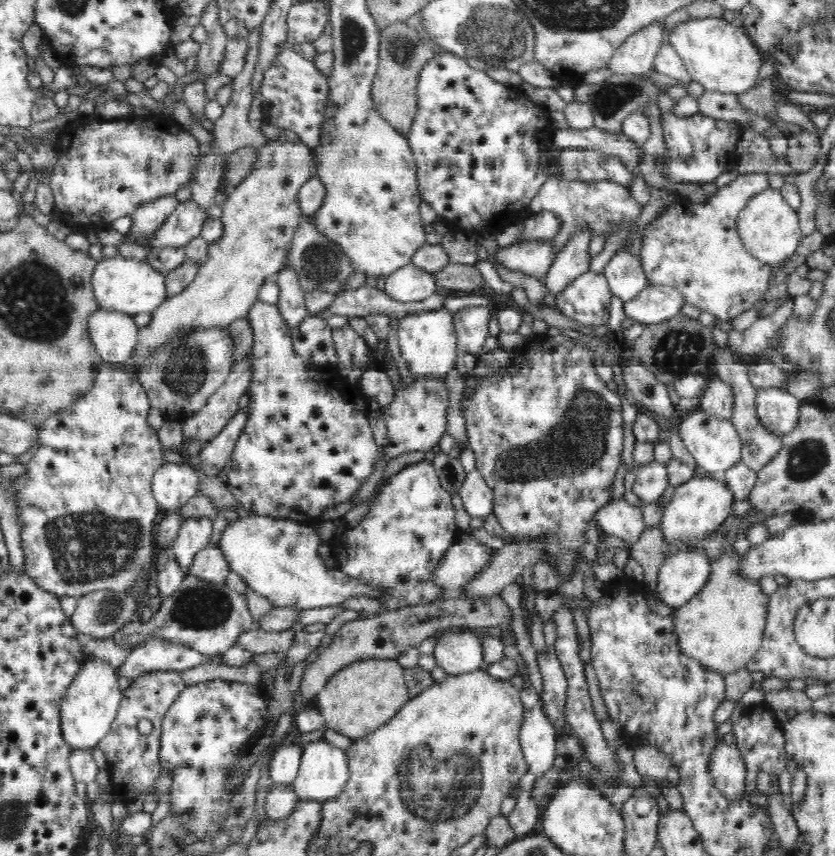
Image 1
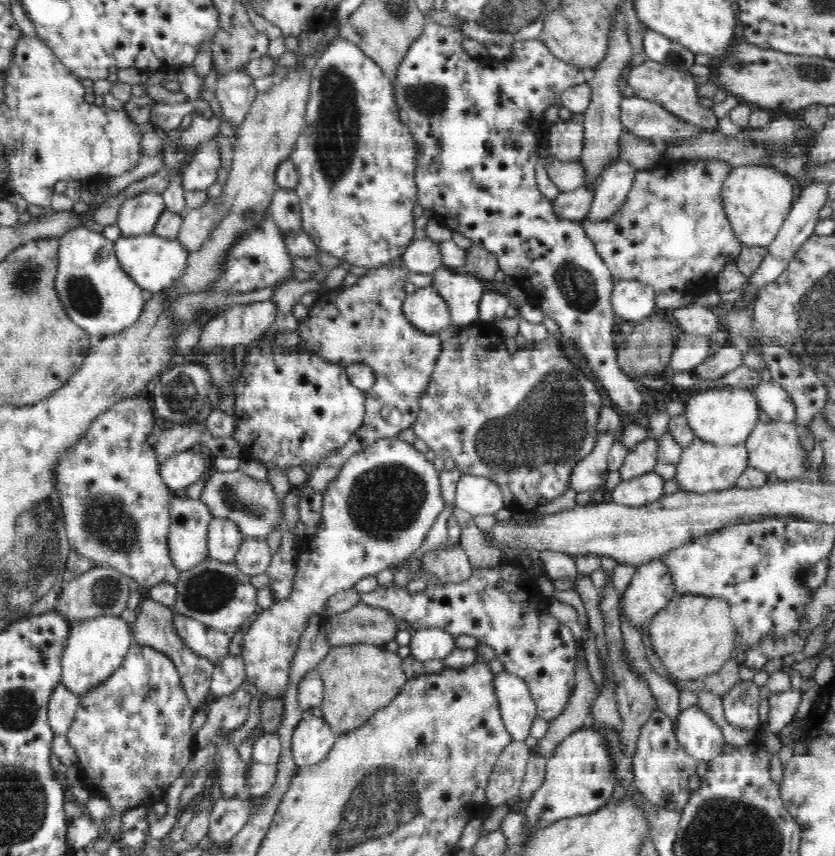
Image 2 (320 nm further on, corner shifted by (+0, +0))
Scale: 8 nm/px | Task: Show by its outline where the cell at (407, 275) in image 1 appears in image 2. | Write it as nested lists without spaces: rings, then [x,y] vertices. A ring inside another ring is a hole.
[[[432,239],[415,240],[405,253],[401,256],[406,271],[410,274],[422,274],[422,276],[433,276],[443,268],[440,249]]]

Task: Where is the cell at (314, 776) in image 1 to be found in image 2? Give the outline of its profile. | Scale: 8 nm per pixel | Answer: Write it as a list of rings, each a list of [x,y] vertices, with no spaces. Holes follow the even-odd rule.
[[[323,717],[301,719],[291,738],[291,755],[296,770],[321,765],[337,738]]]

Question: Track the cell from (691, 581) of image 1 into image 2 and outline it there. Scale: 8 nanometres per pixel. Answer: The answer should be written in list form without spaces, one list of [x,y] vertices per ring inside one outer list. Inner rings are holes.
[[[654,561],[638,568],[628,590],[623,607],[634,627],[640,629],[678,595],[673,574],[665,562]]]

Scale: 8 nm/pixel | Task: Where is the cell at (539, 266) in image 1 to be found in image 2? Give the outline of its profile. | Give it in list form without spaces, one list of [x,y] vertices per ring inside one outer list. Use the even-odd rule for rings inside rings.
[[[584,187],[571,193],[559,194],[552,202],[552,215],[558,221],[584,221],[592,201],[592,193],[588,193]]]

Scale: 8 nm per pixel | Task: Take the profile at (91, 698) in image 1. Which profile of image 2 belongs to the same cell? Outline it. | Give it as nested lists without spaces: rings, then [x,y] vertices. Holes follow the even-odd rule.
[[[120,617],[94,618],[88,622],[72,623],[70,638],[61,658],[61,684],[64,685],[64,690],[81,703],[110,680],[122,666],[131,646],[129,624]]]

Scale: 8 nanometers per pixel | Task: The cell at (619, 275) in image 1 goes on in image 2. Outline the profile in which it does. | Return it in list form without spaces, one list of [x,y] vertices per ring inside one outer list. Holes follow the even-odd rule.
[[[622,160],[612,165],[600,179],[586,219],[592,223],[609,223],[627,203],[636,171]]]

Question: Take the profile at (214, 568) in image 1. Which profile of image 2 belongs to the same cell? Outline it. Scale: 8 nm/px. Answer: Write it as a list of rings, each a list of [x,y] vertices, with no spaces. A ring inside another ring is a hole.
[[[213,518],[207,528],[207,556],[223,563],[234,563],[244,539],[234,523]]]

